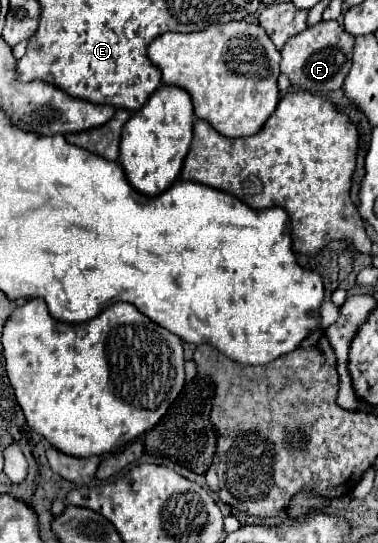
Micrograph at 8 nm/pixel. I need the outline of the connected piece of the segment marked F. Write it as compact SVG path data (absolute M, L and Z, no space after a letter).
M319 21L317 25L307 27L285 43L281 49L281 73L289 77L291 85L303 91L317 95L337 91L343 87L343 81L351 69L353 41L355 37L349 35L337 21Z

